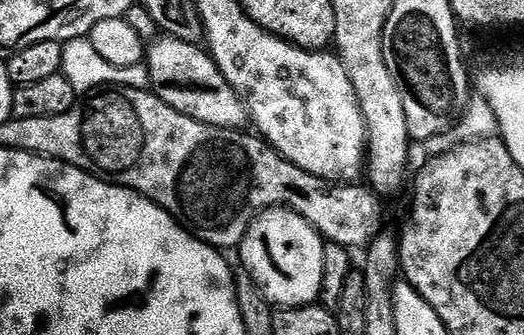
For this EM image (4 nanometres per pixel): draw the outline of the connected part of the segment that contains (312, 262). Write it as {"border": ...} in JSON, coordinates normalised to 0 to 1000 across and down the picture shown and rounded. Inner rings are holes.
{"border":[[[496,633],[487,636],[475,654],[473,672],[460,701],[462,770],[458,770],[458,782],[477,815],[487,857],[494,869],[511,866],[511,872],[496,872],[498,887],[510,904],[531,896],[531,919],[594,910],[595,884],[611,884],[615,875],[616,713],[573,642],[561,636],[557,645],[531,645],[531,657],[527,657],[531,675],[523,675],[523,728],[519,728],[519,770],[515,770],[504,728],[489,740],[477,722],[479,675],[489,675],[489,657],[496,657]],[[576,890],[580,890],[578,901]]]}

